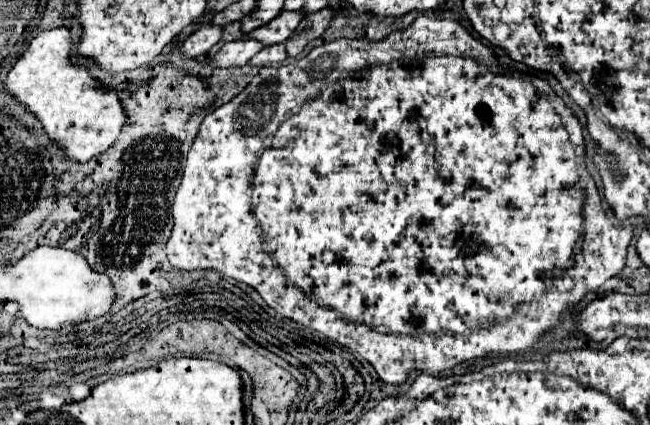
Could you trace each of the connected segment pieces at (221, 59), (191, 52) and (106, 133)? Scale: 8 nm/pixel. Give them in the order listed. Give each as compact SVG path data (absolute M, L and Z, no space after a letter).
M235 40L235 42L227 42L213 56L213 66L215 68L245 66L261 48L263 48L263 44L257 42L257 40Z
M203 24L199 26L181 46L181 54L185 54L187 58L199 58L203 54L207 54L223 36L223 28L221 26L213 26L213 24Z
M67 28L39 32L9 70L5 94L23 104L41 122L43 132L63 150L67 160L83 164L105 152L117 140L125 124L125 114L115 90L105 88L87 70L69 62L69 48L71 36Z

